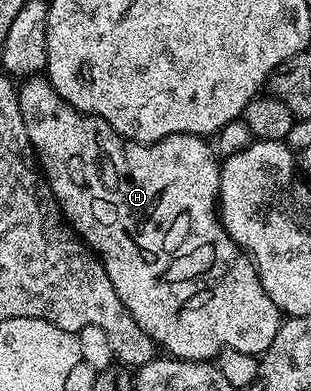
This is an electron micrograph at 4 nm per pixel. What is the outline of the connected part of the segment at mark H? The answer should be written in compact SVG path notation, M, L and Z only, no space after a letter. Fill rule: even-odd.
M40 73L25 78L19 84L16 96L22 113L22 121L26 125L26 133L30 137L30 145L36 153L37 164L44 178L48 180L52 196L56 198L56 204L60 206L60 211L72 226L73 231L88 244L103 263L122 305L126 305L134 321L138 321L138 325L156 342L157 348L173 359L195 359L197 361L215 360L225 349L257 357L263 355L270 341L274 341L274 333L278 333L282 313L278 305L270 301L266 289L262 289L262 281L258 277L251 257L240 250L240 246L228 236L226 229L220 223L218 200L221 160L213 144L199 135L171 135L157 143L133 143L123 139L106 121L95 117L85 117L79 111L74 110L53 89L50 80Z

